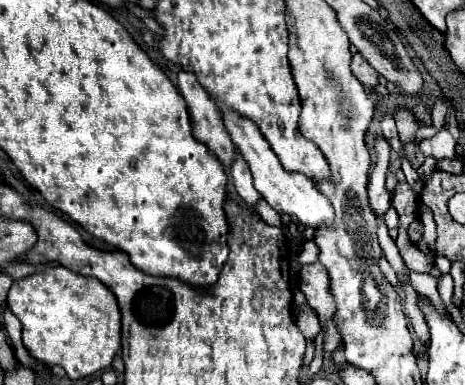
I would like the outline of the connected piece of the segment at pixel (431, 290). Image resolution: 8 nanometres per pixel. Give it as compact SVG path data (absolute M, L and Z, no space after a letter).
M409 272L411 284L419 294L425 294L433 300L433 304L439 308L439 312L443 312L443 302L441 296L437 292L437 278L431 274L419 274L419 272Z

